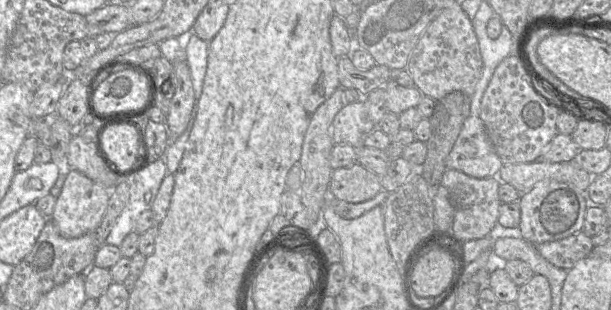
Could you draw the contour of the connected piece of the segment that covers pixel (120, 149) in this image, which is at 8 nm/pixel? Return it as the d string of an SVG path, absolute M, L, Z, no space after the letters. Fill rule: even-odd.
M128 124L110 125L95 139L105 163L115 171L130 168L139 155L137 130Z

